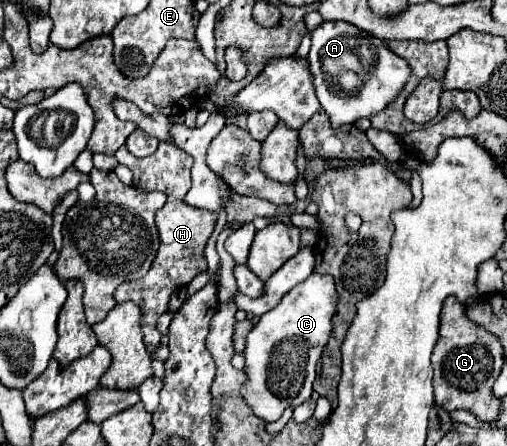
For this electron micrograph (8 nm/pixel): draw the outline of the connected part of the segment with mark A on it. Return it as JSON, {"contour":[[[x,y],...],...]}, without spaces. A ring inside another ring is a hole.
{"contour":[[[325,21],[311,31],[311,37],[313,45],[307,55],[309,69],[315,77],[317,99],[335,129],[385,111],[411,77],[409,63],[403,57],[397,57],[381,39],[345,21]]]}

